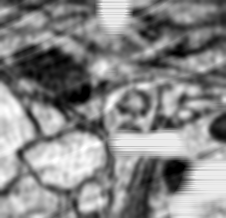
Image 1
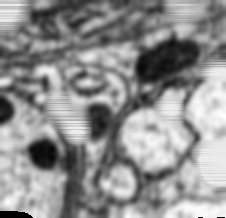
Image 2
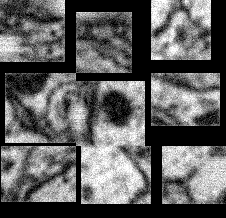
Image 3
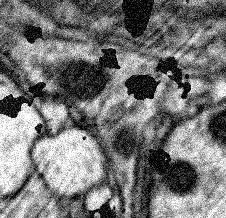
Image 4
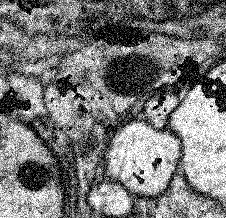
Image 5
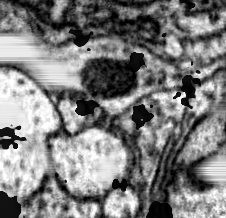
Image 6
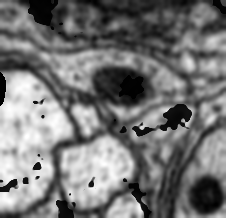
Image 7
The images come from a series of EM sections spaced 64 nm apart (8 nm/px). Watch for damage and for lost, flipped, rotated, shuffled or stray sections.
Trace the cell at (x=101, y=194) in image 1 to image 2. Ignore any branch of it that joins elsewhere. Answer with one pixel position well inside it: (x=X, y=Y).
(x=117, y=182)

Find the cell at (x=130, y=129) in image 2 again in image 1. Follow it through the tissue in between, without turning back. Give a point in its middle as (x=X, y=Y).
(x=67, y=162)

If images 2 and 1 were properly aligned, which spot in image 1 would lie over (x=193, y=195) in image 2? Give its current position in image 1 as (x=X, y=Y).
(x=27, y=209)

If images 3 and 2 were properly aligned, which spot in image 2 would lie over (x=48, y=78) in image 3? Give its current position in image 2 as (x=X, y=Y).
(x=131, y=68)

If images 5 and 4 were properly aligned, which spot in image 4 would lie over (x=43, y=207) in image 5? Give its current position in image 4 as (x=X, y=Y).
(x=172, y=213)

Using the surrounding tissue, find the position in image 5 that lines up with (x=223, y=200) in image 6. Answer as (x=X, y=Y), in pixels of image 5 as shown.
(x=16, y=199)

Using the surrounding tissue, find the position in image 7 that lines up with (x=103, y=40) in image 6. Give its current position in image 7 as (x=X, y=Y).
(x=110, y=50)

